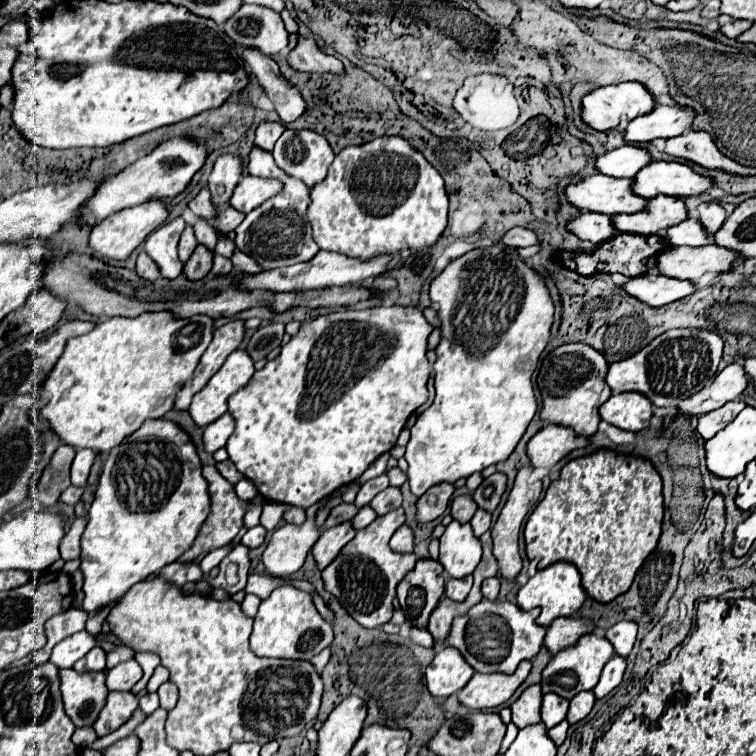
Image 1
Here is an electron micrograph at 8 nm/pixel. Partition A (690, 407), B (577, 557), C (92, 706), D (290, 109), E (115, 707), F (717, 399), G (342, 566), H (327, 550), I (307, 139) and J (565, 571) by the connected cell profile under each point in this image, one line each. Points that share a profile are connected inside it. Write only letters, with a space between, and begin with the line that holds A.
A F
B
C
D
E
G
H
I
J

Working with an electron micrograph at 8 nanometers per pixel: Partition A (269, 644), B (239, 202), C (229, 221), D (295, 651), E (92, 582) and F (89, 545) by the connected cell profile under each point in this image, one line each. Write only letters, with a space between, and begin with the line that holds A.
A D
B
C
E F

